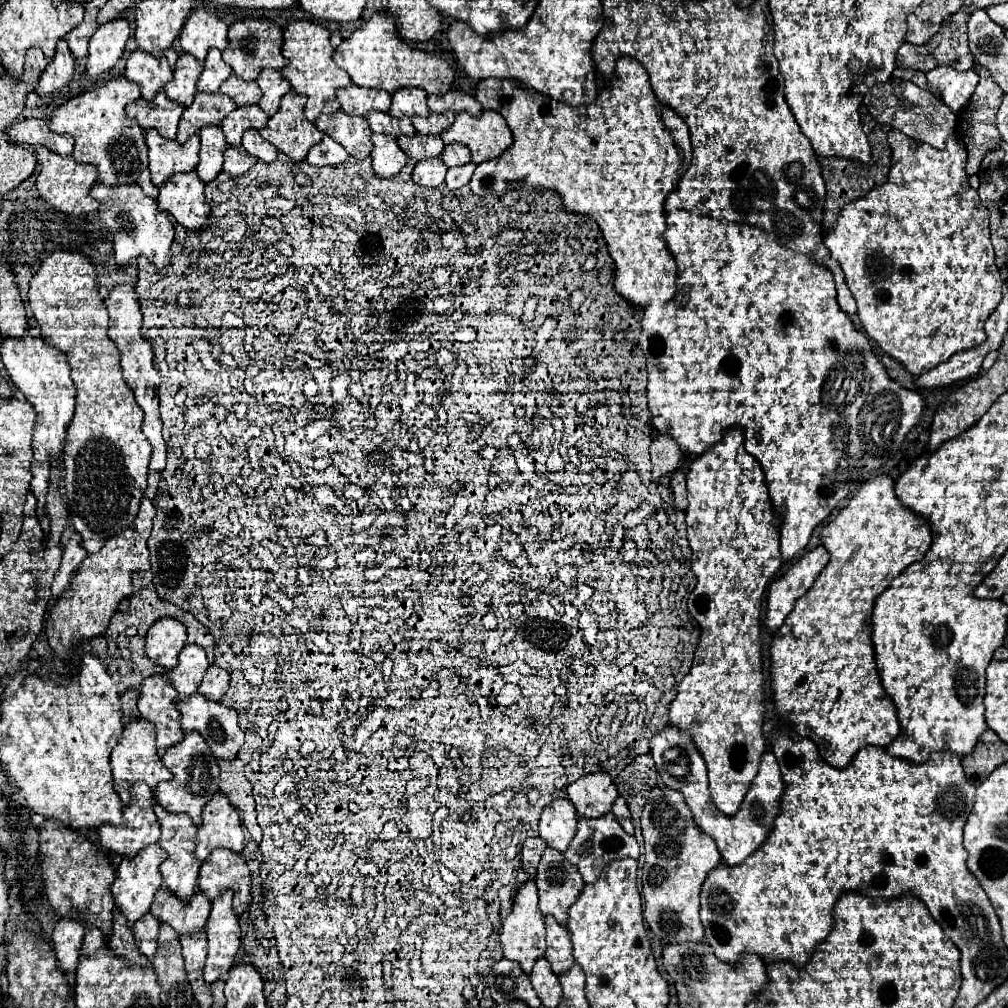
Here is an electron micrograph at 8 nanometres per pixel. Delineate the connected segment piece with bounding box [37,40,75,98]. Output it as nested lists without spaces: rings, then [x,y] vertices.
[[[59,40],[55,58],[47,64],[47,68],[37,84],[37,94],[41,98],[45,98],[45,96],[61,90],[63,86],[67,86],[71,82],[73,72],[75,72],[75,58],[73,58],[71,50],[67,48],[65,40]]]

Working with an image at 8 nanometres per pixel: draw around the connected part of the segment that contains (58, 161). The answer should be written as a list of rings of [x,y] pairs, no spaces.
[[[37,146],[35,154],[37,154],[37,160],[41,160],[41,170],[37,174],[35,186],[39,190],[39,196],[45,202],[49,202],[55,210],[59,210],[63,214],[69,214],[69,216],[89,214],[89,212],[93,212],[93,210],[99,208],[99,202],[95,202],[89,196],[89,190],[91,190],[91,186],[97,180],[95,168],[91,168],[87,164],[75,164],[75,160],[71,156],[53,154],[51,150],[47,150],[43,146]]]

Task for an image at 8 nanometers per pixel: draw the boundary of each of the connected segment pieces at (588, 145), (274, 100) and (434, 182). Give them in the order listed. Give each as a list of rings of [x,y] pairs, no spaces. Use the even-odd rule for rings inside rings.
[[[621,58],[615,66],[611,84],[599,92],[591,106],[567,106],[549,96],[519,84],[517,80],[487,78],[477,84],[475,98],[483,108],[501,112],[513,132],[513,146],[503,156],[483,162],[475,168],[469,182],[473,194],[503,196],[507,184],[525,184],[539,190],[549,190],[561,196],[563,208],[577,216],[595,220],[609,246],[609,256],[615,262],[615,290],[631,302],[631,306],[645,310],[651,302],[667,302],[677,294],[677,266],[663,238],[665,234],[665,198],[677,188],[683,178],[683,148],[685,148],[685,172],[691,164],[689,128],[683,120],[665,104],[661,104],[649,84],[649,74],[633,58]]]
[[[265,68],[259,78],[257,78],[257,84],[259,88],[263,90],[263,98],[259,100],[259,106],[261,110],[265,110],[269,116],[273,116],[277,110],[279,110],[279,102],[281,98],[291,92],[291,86],[289,82],[281,76],[279,70],[271,70],[271,68]]]
[[[439,158],[423,160],[423,162],[417,162],[417,166],[413,170],[413,182],[421,184],[425,188],[435,188],[435,186],[443,184],[445,172],[447,172],[447,168]]]

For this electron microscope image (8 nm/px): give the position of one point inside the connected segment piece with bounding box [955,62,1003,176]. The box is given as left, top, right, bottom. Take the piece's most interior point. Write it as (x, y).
(976, 129)

